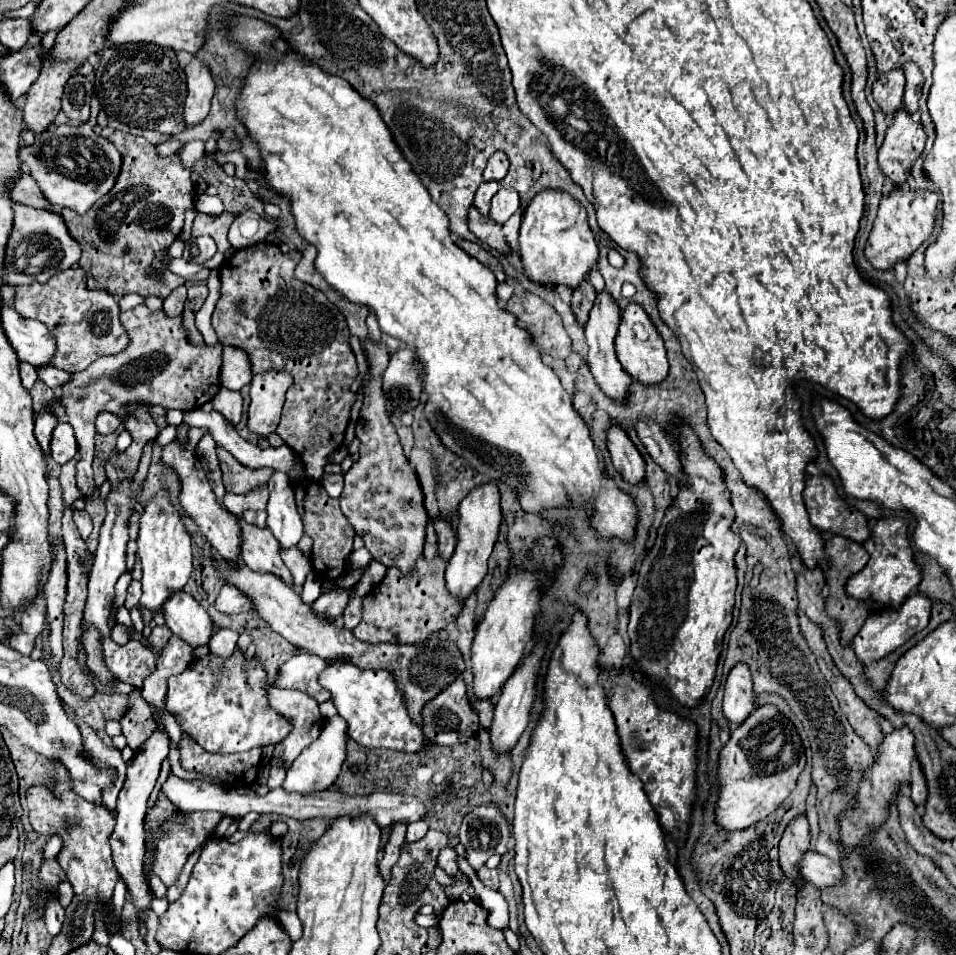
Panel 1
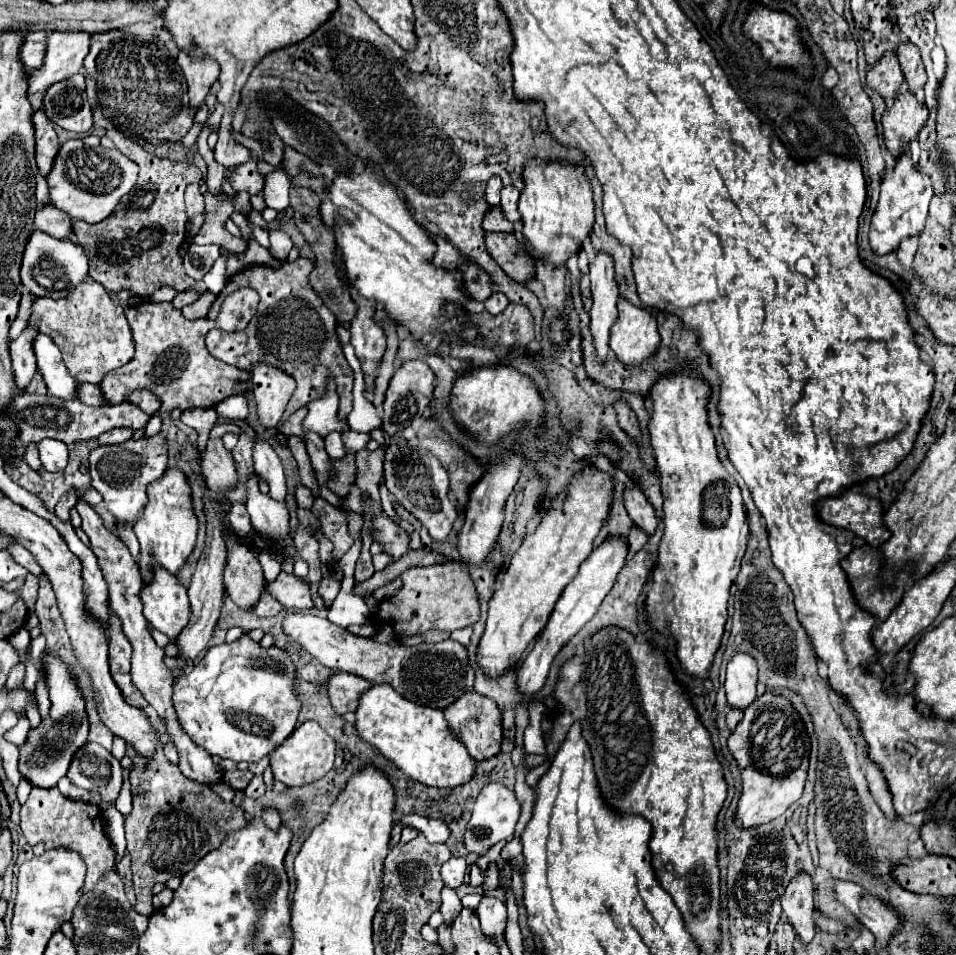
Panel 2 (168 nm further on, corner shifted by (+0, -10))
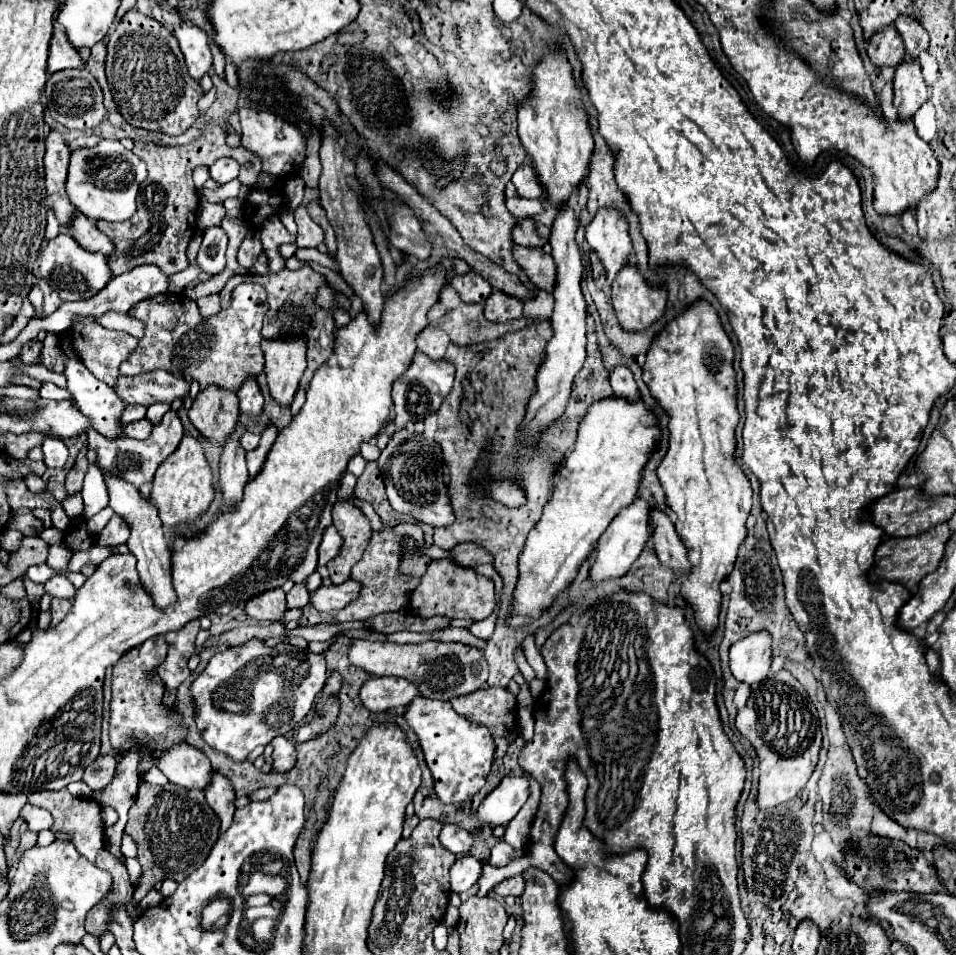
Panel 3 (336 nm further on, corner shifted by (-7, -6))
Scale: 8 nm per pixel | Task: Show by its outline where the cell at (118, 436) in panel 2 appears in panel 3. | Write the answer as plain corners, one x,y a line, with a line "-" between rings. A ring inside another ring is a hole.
139,420
139,422
131,422
131,424
125,424
123,426
123,434
129,436
129,438
137,438
137,440
143,440
151,434
151,428
153,424
149,420

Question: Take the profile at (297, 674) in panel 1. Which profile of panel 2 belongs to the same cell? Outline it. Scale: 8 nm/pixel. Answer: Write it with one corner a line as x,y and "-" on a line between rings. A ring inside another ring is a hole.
336,672
330,678
330,702
332,708
338,714
348,714
348,712
356,712
360,694
364,694
364,690
372,688
372,682
360,678
360,676
352,676
346,672

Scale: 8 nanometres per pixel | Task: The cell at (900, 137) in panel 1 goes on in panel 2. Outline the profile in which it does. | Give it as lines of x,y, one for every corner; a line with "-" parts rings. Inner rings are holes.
906,90
896,94
892,108
882,116
884,142
892,156
900,156
908,148
910,140
918,136
920,128
926,124
926,118
928,108
916,98
916,94
908,94

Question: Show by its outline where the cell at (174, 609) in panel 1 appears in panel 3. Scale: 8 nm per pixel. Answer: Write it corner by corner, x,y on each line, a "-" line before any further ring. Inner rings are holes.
107,478
105,484
109,488
109,506
119,514
125,516
125,520
131,526
131,536
127,540
129,552
137,558
137,572
141,578
143,588
147,594
153,598
157,608
167,608
177,602
177,592
173,588
173,576
171,576
171,550
167,546
165,534
163,534
163,524
159,522
159,516
155,514
155,508
145,500
139,490
121,478

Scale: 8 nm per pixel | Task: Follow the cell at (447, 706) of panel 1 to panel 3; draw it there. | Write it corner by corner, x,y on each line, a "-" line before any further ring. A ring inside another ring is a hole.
481,688
479,692
453,698
451,706
463,718
491,730
495,760
501,760
509,744
519,736
517,700
505,688

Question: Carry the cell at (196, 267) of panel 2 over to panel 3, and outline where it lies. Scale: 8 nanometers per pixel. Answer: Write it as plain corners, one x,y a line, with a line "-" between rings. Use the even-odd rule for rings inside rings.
223,228
205,230
203,244
197,256
197,264
201,272
215,276
225,268
225,250
227,250
227,234

